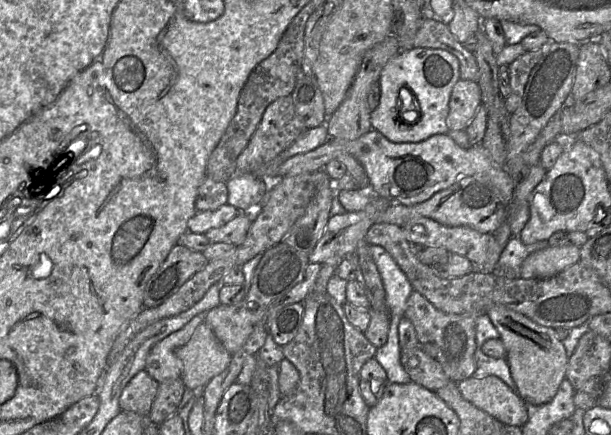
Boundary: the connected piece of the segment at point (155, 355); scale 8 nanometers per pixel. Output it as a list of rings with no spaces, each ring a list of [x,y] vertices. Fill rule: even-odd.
[[[205,314],[196,315],[180,330],[151,348],[146,358],[145,371],[157,382],[162,383],[168,379],[181,377],[184,365],[177,351],[189,342],[198,325],[205,321]]]

